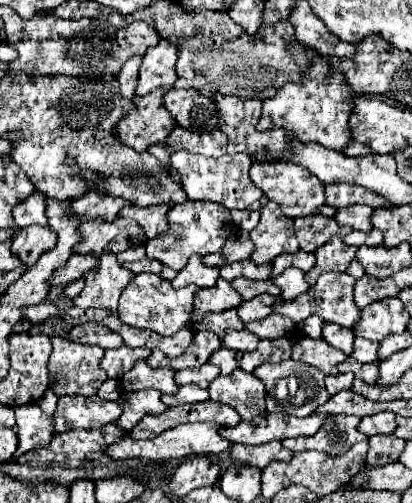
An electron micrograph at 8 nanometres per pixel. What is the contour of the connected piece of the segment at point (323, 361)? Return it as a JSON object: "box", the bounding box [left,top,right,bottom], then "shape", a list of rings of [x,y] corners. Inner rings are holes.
{"box":[291,334,347,374],"shape":[[[297,334],[297,336],[293,336],[291,358],[305,362],[309,366],[315,366],[315,368],[323,370],[325,374],[337,374],[337,364],[343,362],[347,356],[341,350],[329,346],[329,342],[325,342],[323,338],[315,340],[305,334]]]}

